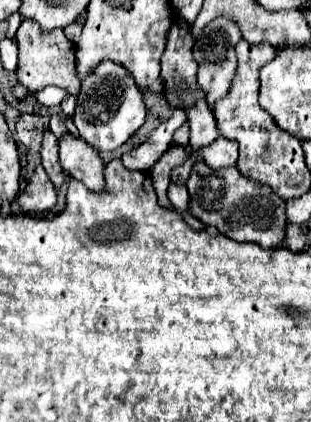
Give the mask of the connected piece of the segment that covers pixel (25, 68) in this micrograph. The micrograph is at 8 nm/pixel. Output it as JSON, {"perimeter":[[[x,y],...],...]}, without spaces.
{"perimeter":[[[22,21],[20,29],[16,33],[16,45],[18,45],[16,75],[22,85],[26,85],[32,93],[38,93],[48,85],[56,85],[56,87],[66,89],[70,95],[78,95],[80,79],[76,75],[74,43],[66,39],[62,29],[42,31],[36,21]]]}

